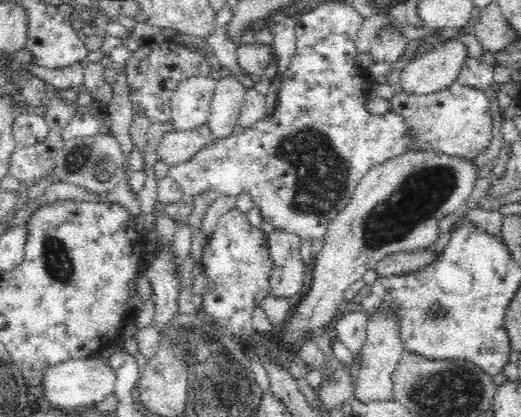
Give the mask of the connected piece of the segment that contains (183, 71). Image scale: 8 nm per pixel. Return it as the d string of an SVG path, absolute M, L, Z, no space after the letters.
M156 29L148 39L140 40L136 51L127 61L127 86L134 107L142 107L151 121L164 122L171 119L172 95L176 93L181 81L190 77L210 75L212 68L204 52L176 41L164 31Z

